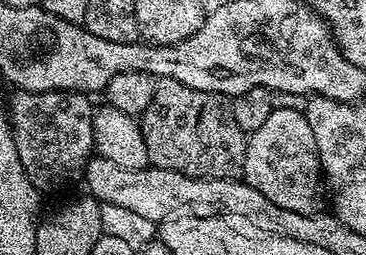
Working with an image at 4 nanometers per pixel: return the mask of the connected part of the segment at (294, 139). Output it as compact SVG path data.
M281 107L272 110L265 123L247 138L242 180L257 191L261 191L265 199L273 199L277 207L285 207L294 213L317 213L324 208L325 185L321 180L317 139L313 139L313 127L309 127L306 112L299 110L298 113L295 109L281 109Z

